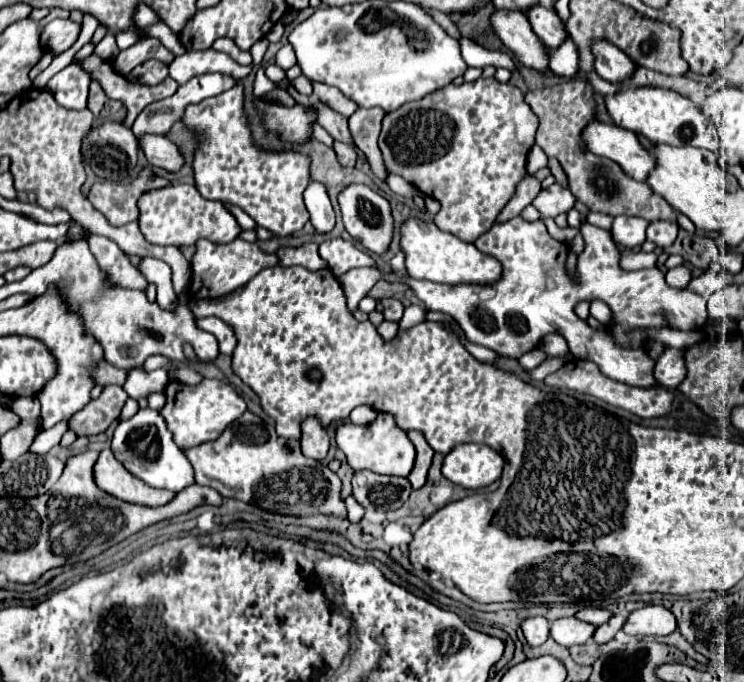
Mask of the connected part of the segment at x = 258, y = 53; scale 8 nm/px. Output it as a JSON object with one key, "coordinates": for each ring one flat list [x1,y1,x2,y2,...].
{"coordinates":[[263,37,250,48,253,64,260,64,262,62,268,45,269,41,266,37]]}

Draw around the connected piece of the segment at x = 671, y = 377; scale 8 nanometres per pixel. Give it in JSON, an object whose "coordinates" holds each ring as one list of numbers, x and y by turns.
{"coordinates":[[667,348,659,360,655,362,655,378,669,390,677,390,677,386,687,376,685,370,685,352,675,348]]}

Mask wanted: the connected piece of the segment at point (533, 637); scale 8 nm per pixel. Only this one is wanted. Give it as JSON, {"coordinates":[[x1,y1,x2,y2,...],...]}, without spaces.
{"coordinates":[[543,616,527,618,521,624,521,630,523,630,525,640,529,642,529,646,541,646,549,638,549,622]]}

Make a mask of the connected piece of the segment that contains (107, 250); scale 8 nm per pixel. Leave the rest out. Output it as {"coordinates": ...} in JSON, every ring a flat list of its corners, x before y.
{"coordinates":[[91,234,87,238,87,242,89,242,89,250,95,256,99,268,103,274,107,274,107,280,113,286,127,288,127,290,145,290,147,288,147,280,127,260,125,252,119,250,119,246,115,246,113,240]]}

